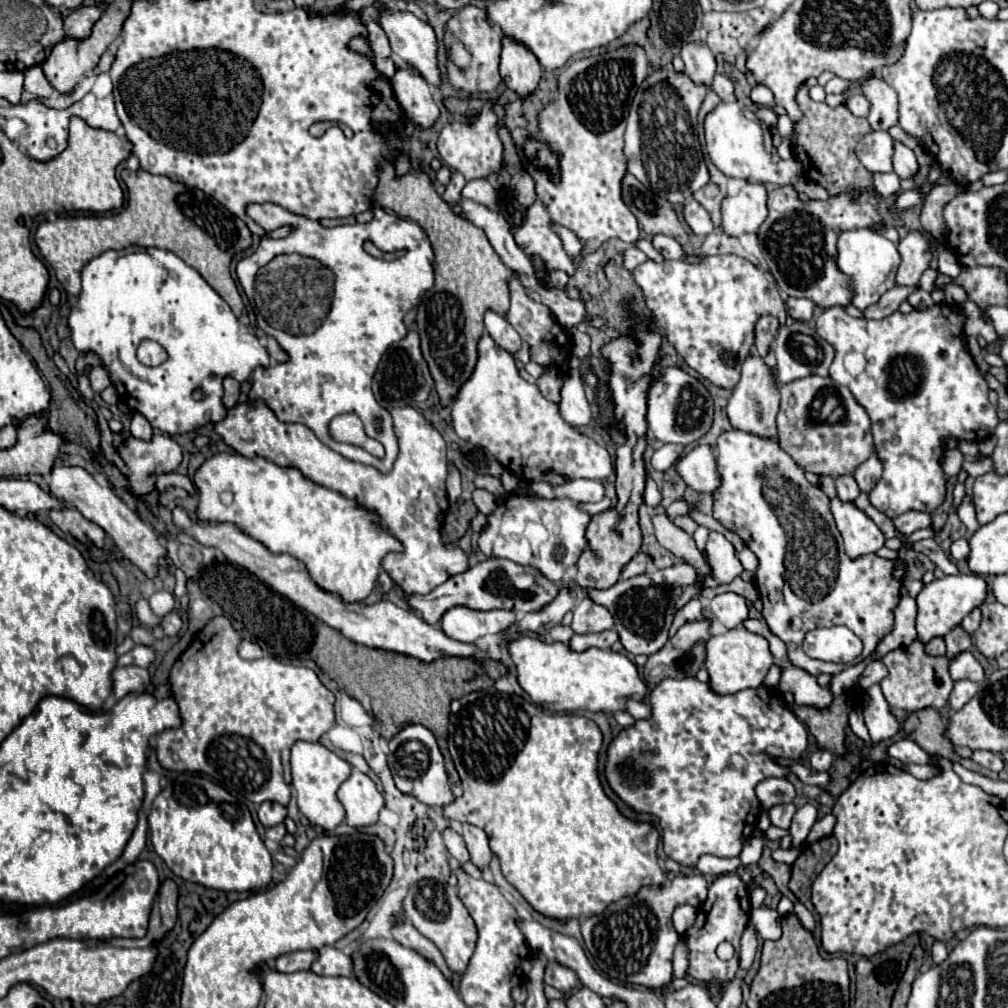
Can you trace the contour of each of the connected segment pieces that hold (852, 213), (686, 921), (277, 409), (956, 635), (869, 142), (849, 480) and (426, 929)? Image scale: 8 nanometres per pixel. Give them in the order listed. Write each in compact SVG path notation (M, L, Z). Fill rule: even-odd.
M788 184L768 192L768 218L758 228L758 240L766 268L782 292L792 298L808 298L820 308L846 308L852 302L852 284L848 284L848 276L836 268L836 240L844 230L876 230L880 224L884 224L884 220L868 196L854 200L842 194L824 202L802 202L794 186Z
M680 904L674 914L672 914L672 922L678 934L684 934L696 920L696 908L690 904Z
M250 204L248 214L266 230L276 230L280 226L290 226L292 230L290 236L280 240L262 238L258 250L238 262L236 274L246 296L252 296L252 280L256 280L256 272L268 264L272 256L280 256L280 252L316 256L316 260L328 264L328 268L336 272L336 296L332 296L332 312L328 312L328 320L324 320L324 324L312 332L312 336L288 336L288 332L276 332L274 328L268 328L268 324L260 324L266 334L278 340L278 344L288 352L290 360L284 364L272 364L268 368L256 368L252 372L248 402L262 400L280 422L306 424L328 448L340 452L344 458L374 466L380 472L390 472L398 456L398 440L392 428L392 416L386 408L376 404L370 384L382 354L392 342L398 342L406 336L406 326L402 322L404 314L416 306L420 296L434 284L434 252L428 236L416 222L386 214L382 208L374 208L374 220L368 224L336 228L324 228L316 220L290 214L278 204ZM366 240L386 254L400 250L404 250L404 254L392 260L374 258L364 250ZM342 412L354 412L360 416L366 434L384 446L384 460L374 458L364 448L340 444L330 438L328 424ZM374 418L382 418L382 432L374 430Z
M956 626L950 634L946 634L944 636L944 640L946 640L946 656L952 660L952 656L958 656L960 652L966 652L966 650L970 650L970 646L972 646L972 642L970 642L970 636L960 628L960 626Z
M888 132L866 134L858 146L856 156L870 172L892 172L894 138Z
M854 476L836 478L836 490L838 490L838 498L844 502L854 502L860 494L860 488L858 488Z
M420 880L410 886L404 898L404 912L406 912L406 918L414 924L414 928L436 944L436 948L446 958L448 968L456 974L462 974L474 952L478 934L476 934L474 920L470 918L468 910L458 898L456 888L450 884L442 884L438 880Z

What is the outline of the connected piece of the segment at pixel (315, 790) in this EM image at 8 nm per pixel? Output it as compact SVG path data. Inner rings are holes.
M296 742L292 746L290 756L290 768L292 768L292 790L298 798L300 812L316 826L332 832L342 820L344 820L344 806L336 798L336 790L340 784L350 776L352 768L346 760L338 758L334 752L324 748L318 742Z

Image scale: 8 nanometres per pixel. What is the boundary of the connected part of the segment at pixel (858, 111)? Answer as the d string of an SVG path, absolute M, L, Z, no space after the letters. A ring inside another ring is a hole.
M852 94L852 96L846 100L846 106L848 106L850 112L856 114L856 116L868 116L870 104L868 104L866 96L862 96L862 94Z

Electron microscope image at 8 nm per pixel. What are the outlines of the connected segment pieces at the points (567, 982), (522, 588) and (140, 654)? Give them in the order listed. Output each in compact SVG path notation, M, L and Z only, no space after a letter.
M548 962L544 982L554 986L556 990L560 990L562 994L568 994L570 990L574 990L578 986L578 976L570 968L564 968L556 962Z
M488 558L458 576L450 576L444 584L440 584L426 596L420 594L410 596L408 604L414 610L418 610L428 624L438 626L444 612L454 606L468 606L472 610L482 610L482 612L496 610L496 608L514 610L514 612L538 612L540 608L544 608L556 598L558 590L560 584L550 582L538 568L520 566L506 558Z
M134 646L128 654L118 658L118 666L140 666L140 668L148 668L154 662L154 650L148 646Z

